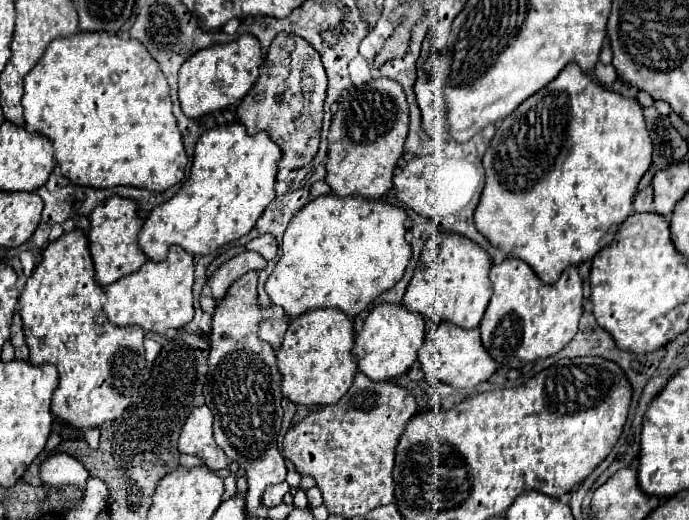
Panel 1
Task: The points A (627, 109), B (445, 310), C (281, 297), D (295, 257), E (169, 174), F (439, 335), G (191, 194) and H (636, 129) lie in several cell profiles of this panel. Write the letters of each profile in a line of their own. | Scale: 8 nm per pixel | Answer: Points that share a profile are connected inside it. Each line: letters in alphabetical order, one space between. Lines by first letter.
A H
B
C D
E
F
G

